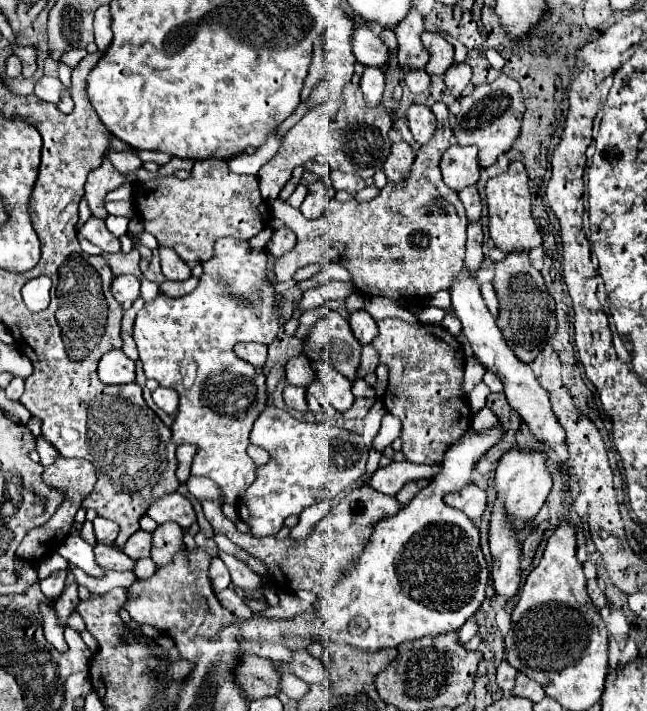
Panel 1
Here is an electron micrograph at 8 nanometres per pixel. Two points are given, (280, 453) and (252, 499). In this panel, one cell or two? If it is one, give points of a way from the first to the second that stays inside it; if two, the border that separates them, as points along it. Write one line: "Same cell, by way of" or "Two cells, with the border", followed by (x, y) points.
Same cell, by way of (278, 475), (262, 490), (250, 494)

